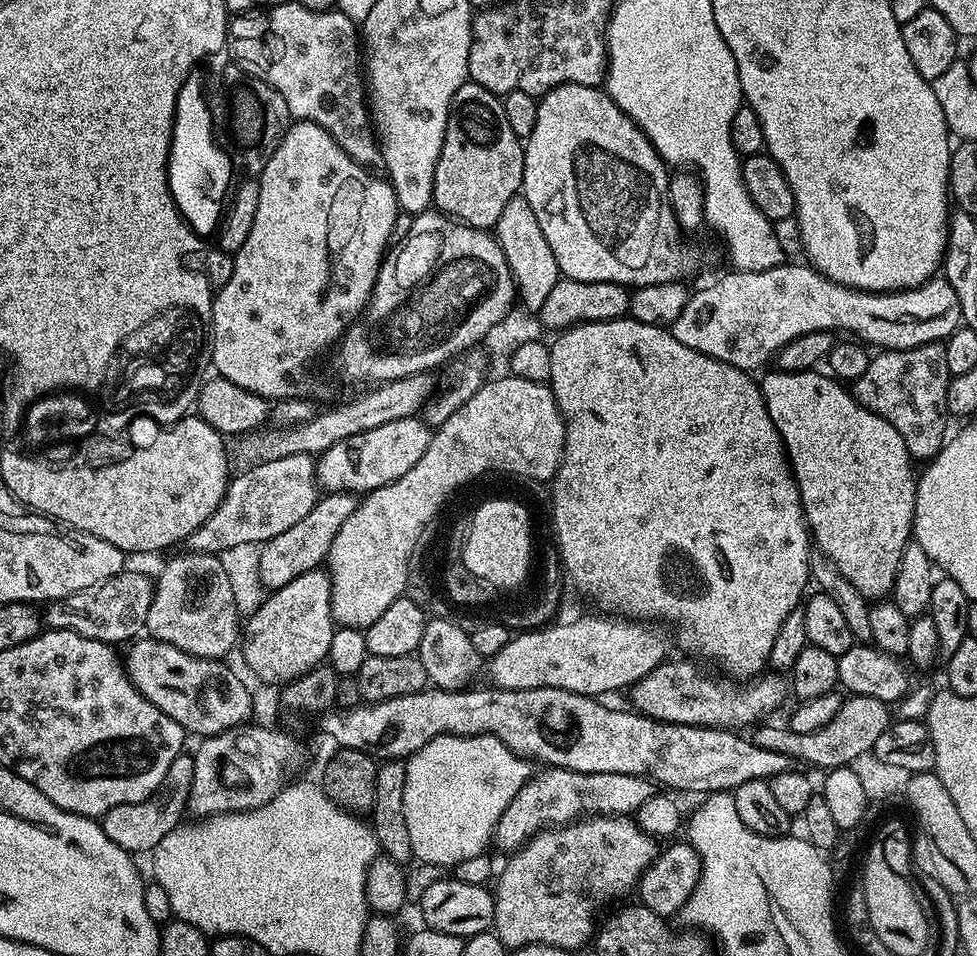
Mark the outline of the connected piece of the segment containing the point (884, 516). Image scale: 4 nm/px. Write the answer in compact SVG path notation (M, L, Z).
M772 370L762 380L764 404L784 441L815 547L819 551L821 548L836 563L840 571L837 573L850 581L864 597L880 598L883 592L891 593L905 549L914 536L918 483L917 473L912 473L914 461L908 452L905 433L887 416L861 404L851 391L848 393L844 389L847 387L839 379L823 376L818 371Z

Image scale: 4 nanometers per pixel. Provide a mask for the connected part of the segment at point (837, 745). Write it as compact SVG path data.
M849 695L845 699L842 710L834 714L834 722L826 722L822 730L814 730L810 734L798 734L787 727L764 728L758 736L758 743L766 750L781 752L793 758L805 760L808 764L813 764L816 768L831 770L855 765L859 756L868 756L878 738L890 726L888 720L889 705L883 704L878 698L869 696Z

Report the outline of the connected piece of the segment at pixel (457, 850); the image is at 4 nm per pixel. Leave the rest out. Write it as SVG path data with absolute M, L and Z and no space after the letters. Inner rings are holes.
M439 736L406 760L404 813L415 859L455 866L481 855L493 839L496 823L530 777L529 761L517 756L497 736Z

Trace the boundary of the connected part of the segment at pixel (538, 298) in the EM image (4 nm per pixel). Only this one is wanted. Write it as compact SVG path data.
M522 198L506 202L502 218L496 223L494 235L516 280L519 303L524 303L532 314L539 313L550 290L554 290L554 286L562 279L562 273L554 258L554 250L550 250L550 242L546 242L546 234L542 234L542 226L538 226L538 218L534 218L534 210L530 210L530 206Z

